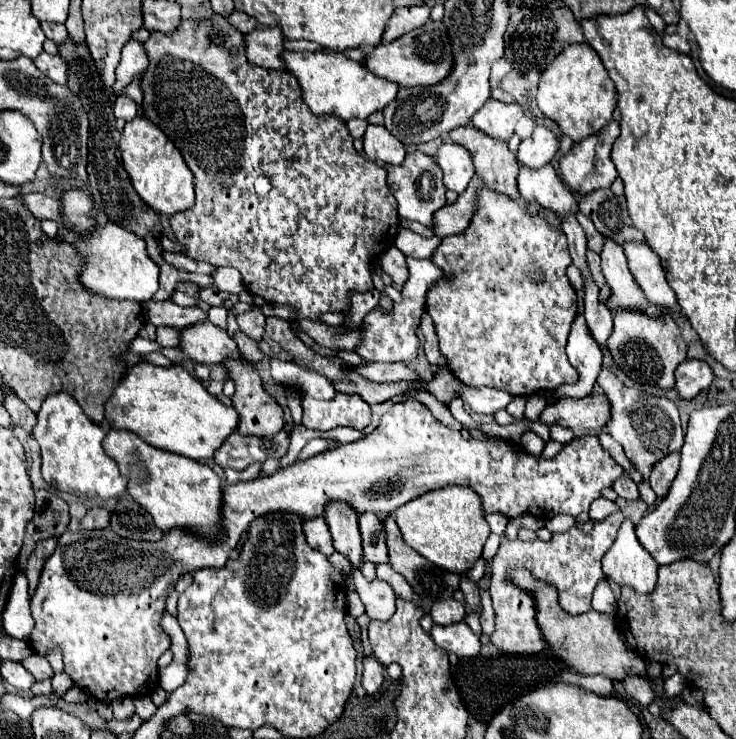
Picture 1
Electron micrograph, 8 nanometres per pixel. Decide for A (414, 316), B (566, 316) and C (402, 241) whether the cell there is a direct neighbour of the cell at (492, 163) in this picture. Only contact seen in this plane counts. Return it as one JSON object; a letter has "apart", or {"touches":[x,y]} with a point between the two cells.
{"A":"apart","B":{"touches":[501,193]},"C":"apart"}

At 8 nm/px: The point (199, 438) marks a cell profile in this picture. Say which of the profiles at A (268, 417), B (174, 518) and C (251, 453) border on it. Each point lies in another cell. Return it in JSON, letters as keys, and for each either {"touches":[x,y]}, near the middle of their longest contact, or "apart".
{"A":{"touches":[238,417]},"B":{"touches":[153,445]},"C":{"touches":[223,443]}}

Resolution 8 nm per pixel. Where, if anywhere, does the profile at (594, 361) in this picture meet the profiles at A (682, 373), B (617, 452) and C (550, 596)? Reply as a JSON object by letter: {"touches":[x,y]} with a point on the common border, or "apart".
{"A":"apart","B":"apart","C":"apart"}

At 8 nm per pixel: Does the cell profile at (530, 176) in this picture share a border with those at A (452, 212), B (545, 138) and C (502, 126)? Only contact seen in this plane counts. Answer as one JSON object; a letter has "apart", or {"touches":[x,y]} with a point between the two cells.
{"A":"apart","B":{"touches":[533,168]},"C":"apart"}

